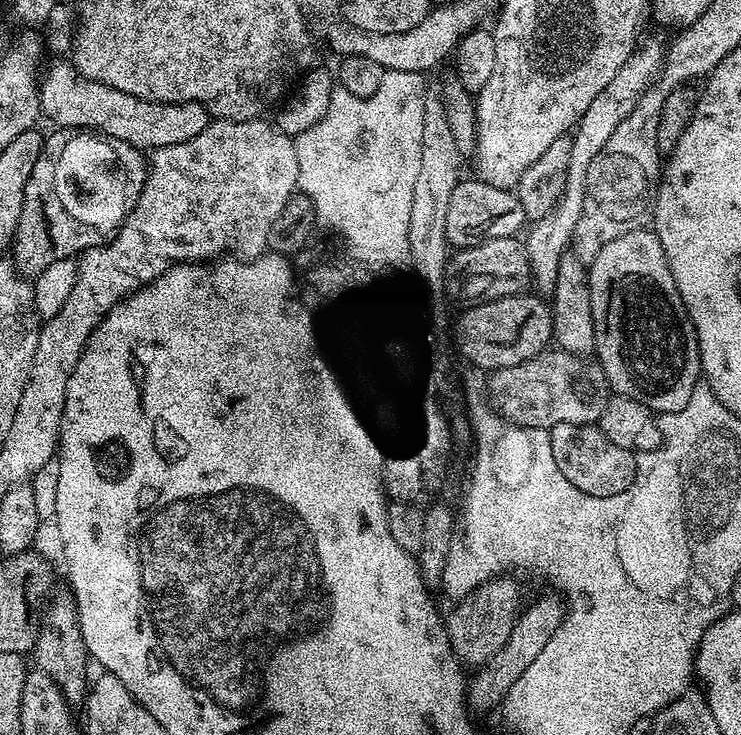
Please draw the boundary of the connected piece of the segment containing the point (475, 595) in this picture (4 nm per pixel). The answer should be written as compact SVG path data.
M510 576L499 577L481 584L464 600L457 601L452 610L443 615L444 628L452 652L463 665L480 668L492 660L506 644L518 615L517 581Z

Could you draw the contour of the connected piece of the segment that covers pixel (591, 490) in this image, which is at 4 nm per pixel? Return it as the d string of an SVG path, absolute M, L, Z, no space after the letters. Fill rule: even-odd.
M562 422L551 428L550 435L554 462L558 462L558 470L562 470L562 478L566 478L566 482L570 482L570 486L574 486L582 494L590 494L594 498L610 498L614 494L622 494L635 482L637 457L633 449L616 446L596 426Z

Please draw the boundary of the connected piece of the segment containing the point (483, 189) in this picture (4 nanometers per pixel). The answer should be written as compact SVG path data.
M461 178L448 203L445 238L453 249L473 248L499 236L516 236L523 224L526 224L526 217L515 191L499 188L479 178Z

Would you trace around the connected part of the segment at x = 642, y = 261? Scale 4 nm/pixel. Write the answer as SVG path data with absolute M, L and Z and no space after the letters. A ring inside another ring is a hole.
M641 230L622 234L614 242L606 242L598 250L598 258L588 268L588 289L592 295L592 310L596 313L595 355L604 370L613 393L628 396L651 408L656 414L680 412L690 402L690 394L701 379L700 354L696 346L696 331L686 306L678 294L674 274L668 265L662 242L655 231Z

